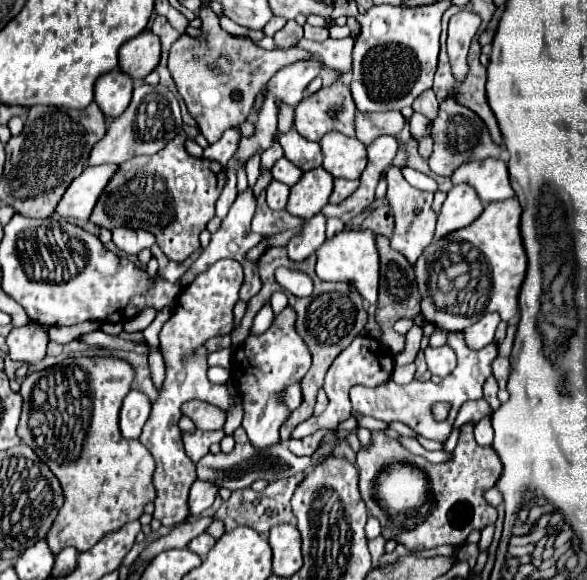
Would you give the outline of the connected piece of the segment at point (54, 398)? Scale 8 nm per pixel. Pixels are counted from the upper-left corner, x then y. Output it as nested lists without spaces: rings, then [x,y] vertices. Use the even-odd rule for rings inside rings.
[[[68,358],[58,366],[28,374],[22,382],[20,394],[24,398],[24,406],[18,424],[18,436],[42,458],[42,462],[48,464],[64,490],[62,510],[58,510],[56,520],[46,534],[46,542],[54,556],[66,546],[74,546],[78,552],[90,550],[104,534],[122,528],[126,522],[138,520],[144,512],[144,506],[154,500],[154,458],[140,444],[140,440],[124,440],[118,428],[122,398],[130,392],[132,380],[134,370],[124,360]]]

